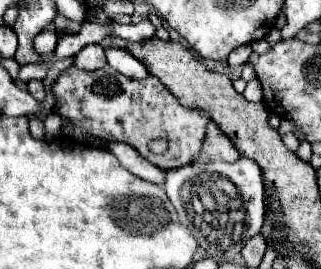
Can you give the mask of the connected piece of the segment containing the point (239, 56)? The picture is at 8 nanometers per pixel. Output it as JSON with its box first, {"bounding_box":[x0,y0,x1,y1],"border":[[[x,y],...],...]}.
{"bounding_box":[227,45,251,67],"border":[[[247,45],[247,47],[239,47],[239,51],[235,51],[233,55],[229,55],[227,63],[229,63],[231,67],[235,67],[235,65],[243,65],[243,63],[247,63],[249,55],[251,55],[251,45]]]}

